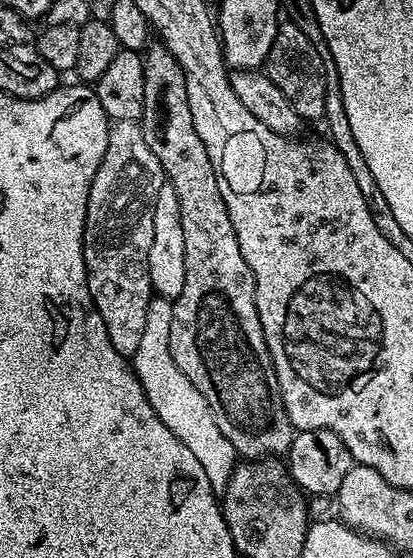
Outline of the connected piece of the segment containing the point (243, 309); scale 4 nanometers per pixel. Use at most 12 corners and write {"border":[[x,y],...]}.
{"border":[[146,48],[143,119],[181,201],[169,353],[247,461],[297,432],[255,278],[193,126]]}

